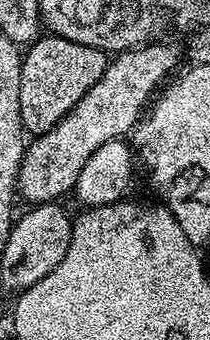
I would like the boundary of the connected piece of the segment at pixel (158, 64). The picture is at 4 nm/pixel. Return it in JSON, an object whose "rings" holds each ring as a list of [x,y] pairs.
{"rings":[[[150,42],[116,53],[106,63],[99,82],[95,82],[95,86],[79,98],[67,115],[54,128],[28,141],[19,175],[19,196],[26,200],[26,205],[57,202],[64,192],[72,193],[76,179],[91,154],[105,142],[125,138],[132,133],[143,115],[143,109],[154,93],[170,79],[169,71],[177,64],[176,50],[165,43]]]}

